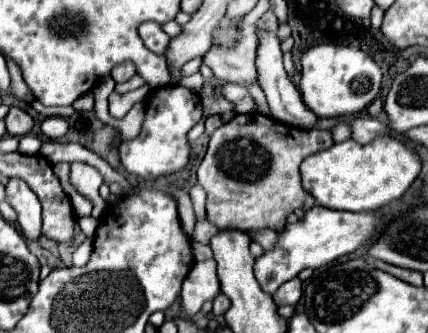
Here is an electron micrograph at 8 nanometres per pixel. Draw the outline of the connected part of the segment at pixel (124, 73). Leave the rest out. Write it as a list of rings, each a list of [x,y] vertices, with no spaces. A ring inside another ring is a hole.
[[[130,61],[120,63],[120,65],[116,65],[116,67],[112,69],[112,77],[114,77],[116,83],[128,81],[132,75],[136,75],[136,67],[134,67],[134,63],[130,63]]]

